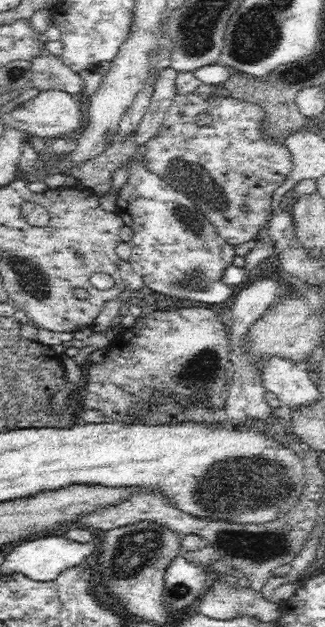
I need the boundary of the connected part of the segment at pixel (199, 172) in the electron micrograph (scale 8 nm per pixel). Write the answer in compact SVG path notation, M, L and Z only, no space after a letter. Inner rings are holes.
M178 94L167 110L159 132L145 144L146 152L140 156L149 172L157 174L167 184L175 186L175 190L184 192L193 201L197 210L215 226L220 240L233 246L253 240L260 230L268 230L273 192L283 184L293 168L291 151L286 144L264 132L267 129L264 126L265 116L265 109L261 105L245 102L239 97ZM201 112L211 116L209 126L197 125L196 118Z

